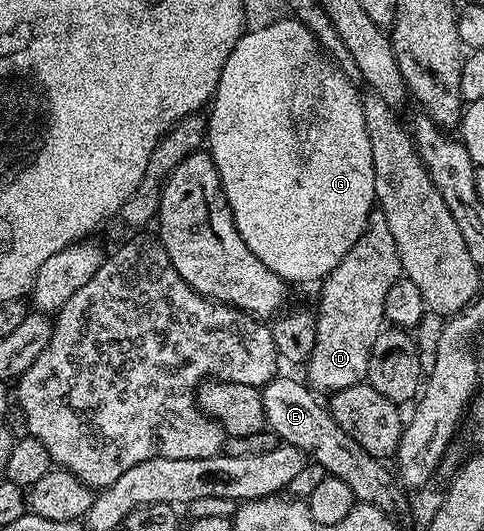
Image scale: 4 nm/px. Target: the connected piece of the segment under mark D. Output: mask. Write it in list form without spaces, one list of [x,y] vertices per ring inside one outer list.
[[[375,211],[370,214],[370,218],[360,235],[360,239],[356,239],[356,243],[352,243],[352,251],[348,251],[348,255],[344,255],[344,259],[340,259],[340,263],[336,263],[334,270],[321,282],[320,288],[322,288],[322,294],[318,297],[318,309],[316,308],[316,316],[314,318],[314,322],[316,323],[316,347],[312,347],[312,355],[304,366],[304,372],[306,372],[304,377],[311,389],[317,391],[319,394],[326,393],[325,395],[333,395],[339,393],[344,387],[361,385],[366,381],[368,359],[372,355],[372,343],[376,343],[376,335],[380,335],[384,328],[385,300],[388,298],[388,291],[392,290],[392,285],[398,282],[402,276],[402,260],[398,254],[396,239],[392,239],[392,231],[388,227],[388,219],[384,219],[384,215],[380,211]]]

